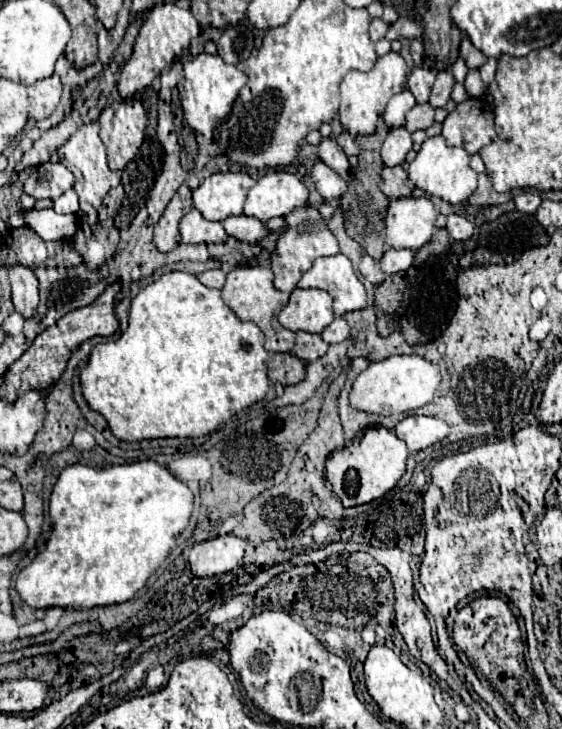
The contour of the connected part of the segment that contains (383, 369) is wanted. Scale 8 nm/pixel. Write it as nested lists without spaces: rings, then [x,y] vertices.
[[[418,354],[390,356],[378,362],[370,362],[370,366],[356,376],[354,386],[350,390],[350,406],[356,410],[384,414],[384,416],[400,414],[430,404],[438,386],[440,386],[438,364]]]

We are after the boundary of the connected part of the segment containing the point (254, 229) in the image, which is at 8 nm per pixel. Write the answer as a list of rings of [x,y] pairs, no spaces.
[[[228,216],[222,226],[226,228],[226,232],[232,236],[232,238],[238,238],[242,242],[258,242],[262,240],[264,236],[270,234],[270,230],[266,228],[266,222],[264,220],[258,220],[254,216]]]

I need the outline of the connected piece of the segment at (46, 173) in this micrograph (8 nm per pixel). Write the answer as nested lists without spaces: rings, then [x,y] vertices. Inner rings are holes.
[[[60,162],[40,164],[24,182],[24,192],[32,194],[36,200],[52,198],[56,200],[68,188],[74,186],[74,174]]]

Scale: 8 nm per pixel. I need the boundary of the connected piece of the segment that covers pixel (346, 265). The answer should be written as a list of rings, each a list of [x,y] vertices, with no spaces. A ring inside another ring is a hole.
[[[344,254],[316,258],[298,282],[300,288],[322,288],[334,298],[334,314],[342,316],[352,310],[366,308],[366,290],[358,280],[352,262]]]

